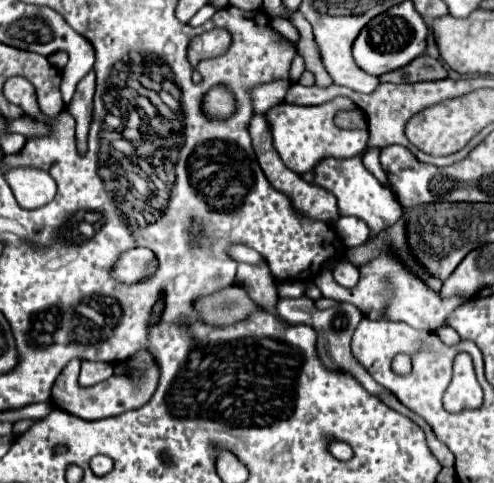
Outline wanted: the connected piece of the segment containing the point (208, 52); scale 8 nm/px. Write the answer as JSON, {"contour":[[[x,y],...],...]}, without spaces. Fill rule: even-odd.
{"contour":[[[216,28],[196,36],[190,42],[188,58],[192,64],[198,64],[202,58],[212,58],[226,52],[226,48],[230,48],[230,32],[226,32],[224,28]]]}

